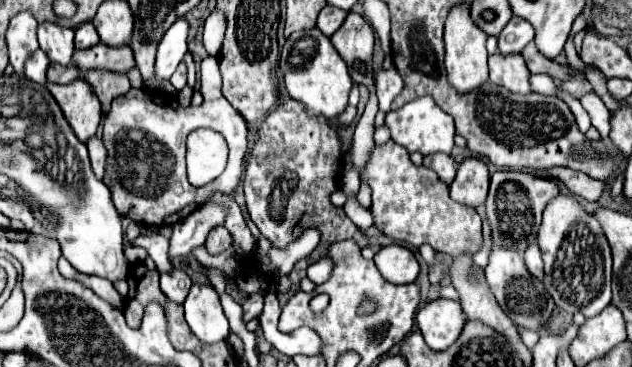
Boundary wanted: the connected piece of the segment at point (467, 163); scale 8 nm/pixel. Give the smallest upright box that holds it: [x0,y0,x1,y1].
[449,159,489,207]

